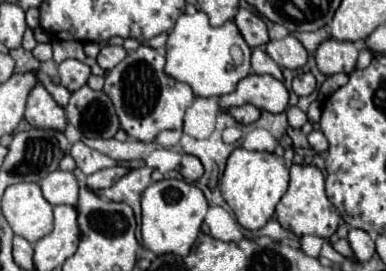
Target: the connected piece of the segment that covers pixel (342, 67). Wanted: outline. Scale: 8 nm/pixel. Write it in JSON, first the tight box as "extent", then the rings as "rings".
{"extent":[315,39,359,75],"rings":[[[329,39],[317,47],[315,59],[323,75],[335,75],[341,71],[349,75],[357,65],[357,55],[359,55],[359,49],[355,45]]]}

